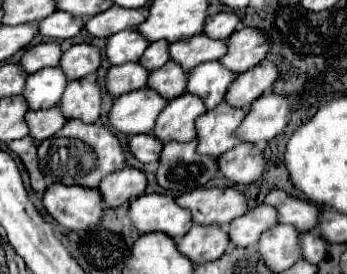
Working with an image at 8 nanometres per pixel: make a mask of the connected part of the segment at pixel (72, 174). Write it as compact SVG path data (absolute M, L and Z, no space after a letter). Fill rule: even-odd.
M67 120L67 124L57 134L43 140L37 148L37 158L39 170L43 172L47 184L61 182L65 186L83 188L97 188L103 176L125 166L123 146L115 134L101 124L83 124L79 120Z

